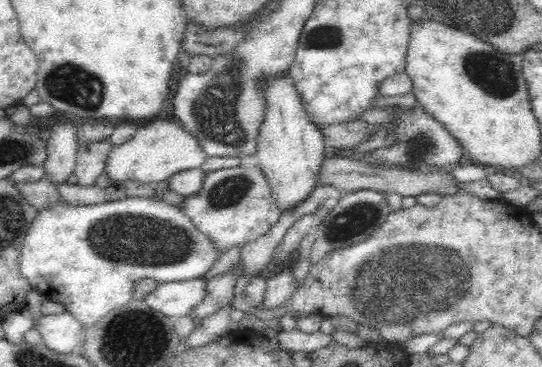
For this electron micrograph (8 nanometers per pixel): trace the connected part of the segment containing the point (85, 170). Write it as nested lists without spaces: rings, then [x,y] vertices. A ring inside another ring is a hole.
[[[109,138],[79,145],[74,173],[81,186],[95,185],[95,179],[104,173],[111,145]]]

